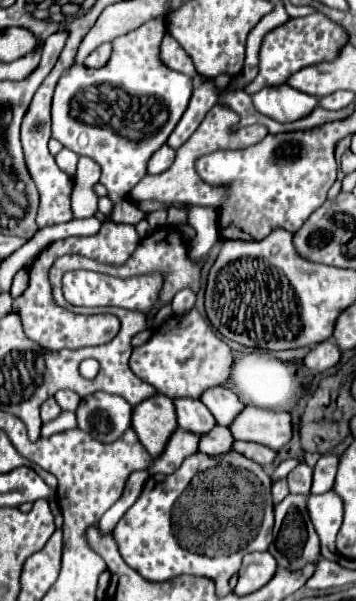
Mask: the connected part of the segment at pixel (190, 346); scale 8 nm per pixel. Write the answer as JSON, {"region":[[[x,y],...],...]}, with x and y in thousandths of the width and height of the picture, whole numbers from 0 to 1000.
{"region":[[[551,512],[511,526],[478,529],[466,539],[433,549],[427,562],[410,572],[376,579],[365,596],[371,619],[483,666],[562,666],[573,649],[629,642],[646,629],[652,606],[657,596],[646,576],[601,552],[590,536],[573,532]]]}

